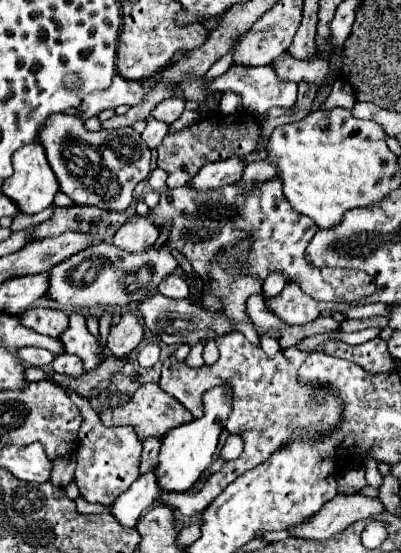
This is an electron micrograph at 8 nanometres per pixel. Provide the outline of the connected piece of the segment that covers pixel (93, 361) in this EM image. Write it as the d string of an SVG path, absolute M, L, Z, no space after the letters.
M73 313L69 317L69 327L61 335L61 343L67 353L81 357L83 371L93 371L105 361L105 351L99 345L99 339L93 337L85 327L85 317Z

